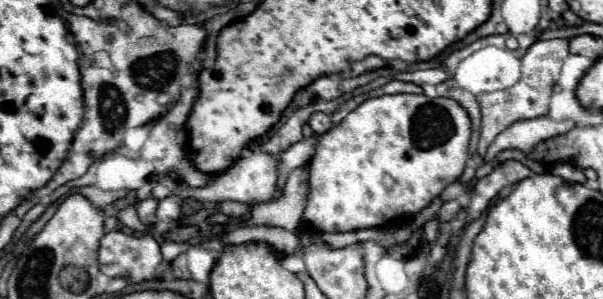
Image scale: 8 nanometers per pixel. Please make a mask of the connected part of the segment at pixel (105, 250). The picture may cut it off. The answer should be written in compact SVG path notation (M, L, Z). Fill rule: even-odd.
M150 223L146 225L146 233L140 237L130 237L122 231L112 231L106 233L100 241L100 271L108 277L126 277L128 283L142 283L142 281L150 281L156 279L156 269L162 263L162 253L160 253L160 245L154 239L154 225Z

